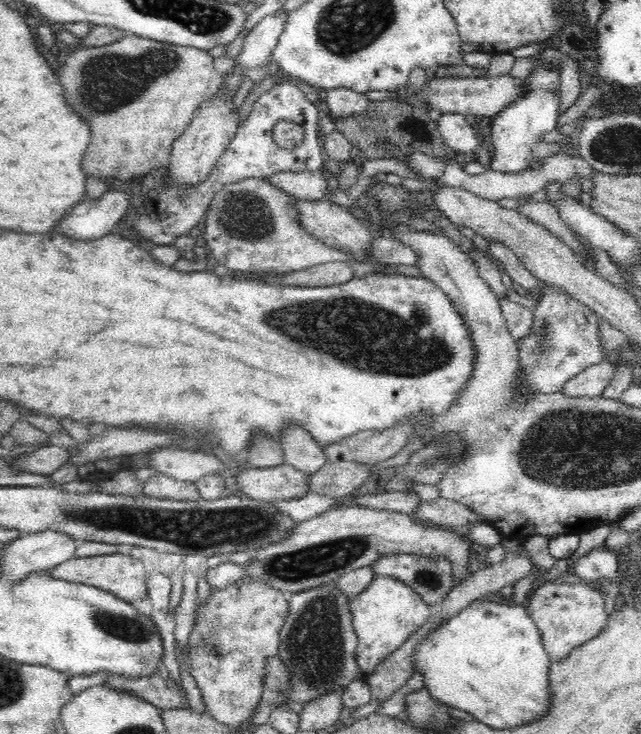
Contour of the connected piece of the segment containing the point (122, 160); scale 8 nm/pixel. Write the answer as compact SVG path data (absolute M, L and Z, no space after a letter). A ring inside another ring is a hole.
M127 33L122 40L114 42L114 44L108 44L108 46L100 47L88 47L80 48L74 52L70 52L67 59L62 63L62 68L58 72L58 78L66 90L66 96L68 96L68 102L70 106L76 110L76 114L84 116L84 120L88 120L90 124L90 146L84 154L84 164L82 164L82 171L86 173L86 178L89 176L100 177L105 179L112 177L118 180L130 180L132 178L145 176L153 168L166 167L169 161L169 156L172 152L174 141L184 130L186 130L190 120L194 118L194 112L196 108L204 102L204 98L210 94L211 87L214 86L212 78L216 74L214 69L214 57L212 57L206 49L202 50L194 47L178 46L172 43L158 42L156 40L144 39L135 35Z

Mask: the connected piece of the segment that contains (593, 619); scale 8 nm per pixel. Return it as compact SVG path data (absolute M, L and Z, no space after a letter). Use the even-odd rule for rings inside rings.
M551 582L535 585L534 592L530 593L527 613L539 628L552 663L564 660L573 648L592 640L607 623L604 593L586 584L588 582Z

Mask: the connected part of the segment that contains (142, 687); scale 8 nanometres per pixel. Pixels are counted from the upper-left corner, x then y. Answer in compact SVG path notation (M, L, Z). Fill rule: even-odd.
M158 674L140 676L140 678L132 678L131 676L115 678L110 675L104 683L116 690L129 692L160 710L189 708L185 692L180 690L180 683L177 686L176 681L170 678L166 681Z

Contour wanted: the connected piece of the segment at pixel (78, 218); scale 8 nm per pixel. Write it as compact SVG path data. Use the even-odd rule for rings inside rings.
M107 190L100 198L84 199L72 208L54 230L72 239L94 240L114 230L130 204L132 190Z

